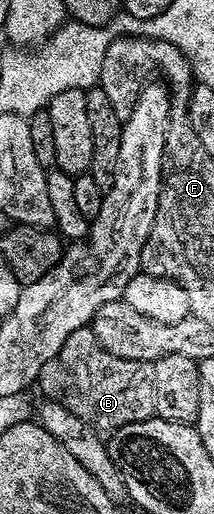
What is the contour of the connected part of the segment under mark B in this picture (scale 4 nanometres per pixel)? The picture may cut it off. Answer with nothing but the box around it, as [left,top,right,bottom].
[37,326,155,434]

